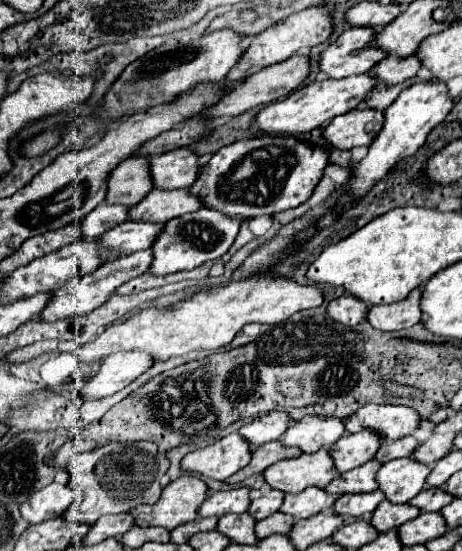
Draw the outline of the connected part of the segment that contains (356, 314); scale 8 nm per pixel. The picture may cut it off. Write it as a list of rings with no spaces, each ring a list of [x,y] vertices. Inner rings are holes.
[[[340,295],[328,303],[328,317],[342,325],[358,325],[366,317],[368,305],[350,295]]]

